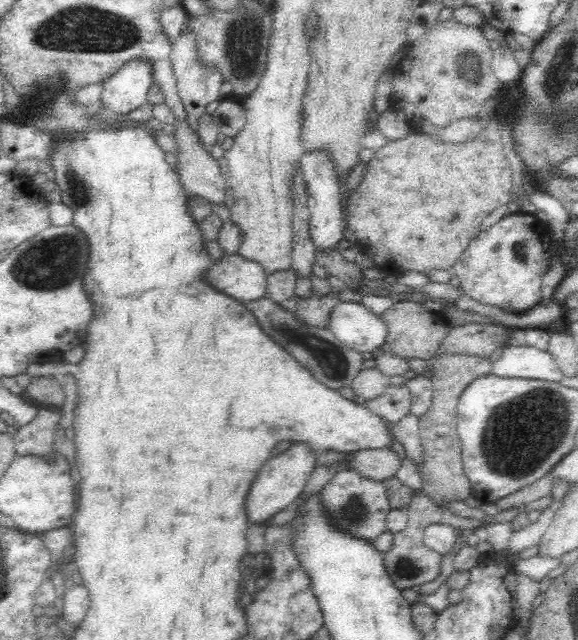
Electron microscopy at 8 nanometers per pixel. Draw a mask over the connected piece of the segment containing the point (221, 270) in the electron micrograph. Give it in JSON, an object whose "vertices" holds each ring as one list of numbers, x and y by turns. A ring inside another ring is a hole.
{"vertices":[[238,253,225,254,205,273,207,283,243,303,266,297,267,277,262,265]]}

